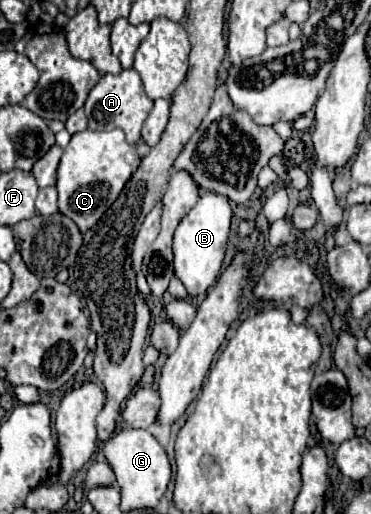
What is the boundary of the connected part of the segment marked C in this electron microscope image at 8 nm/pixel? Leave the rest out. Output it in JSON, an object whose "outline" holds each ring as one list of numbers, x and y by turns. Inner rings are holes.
{"outline":[[80,131,74,133,64,155,58,165,58,209,66,217,70,217,82,233,98,223,98,219,110,209,116,201,118,193,130,179,130,175,138,169,140,157,136,147,130,145,124,137,124,131]]}

